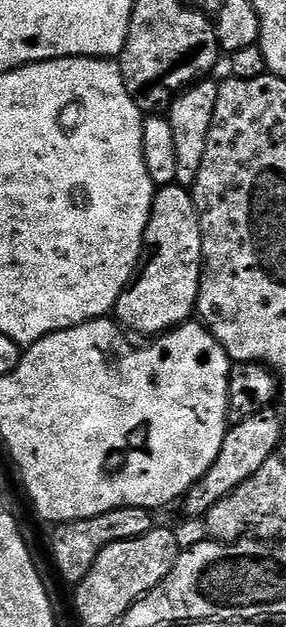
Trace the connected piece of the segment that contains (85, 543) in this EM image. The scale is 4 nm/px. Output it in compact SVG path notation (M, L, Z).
M129 506L128 508L118 508L109 510L105 514L97 514L93 518L84 520L74 520L68 524L58 525L51 536L51 560L55 563L55 568L59 571L59 576L70 586L77 586L89 574L93 562L113 542L125 542L137 538L141 534L151 531L156 527L157 520L154 520L152 509Z

